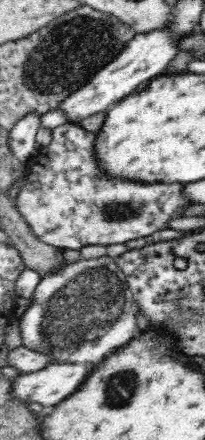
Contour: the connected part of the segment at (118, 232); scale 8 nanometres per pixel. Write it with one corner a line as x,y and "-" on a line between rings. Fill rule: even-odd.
68,122
51,130
51,141
43,149
37,149
27,163
25,184
16,195
16,206
39,240
48,246
79,250
86,245
117,245
148,237
166,229
165,223
176,217
187,206
182,196
185,183
153,183
139,185
120,179
109,179
100,173
92,157
94,132

